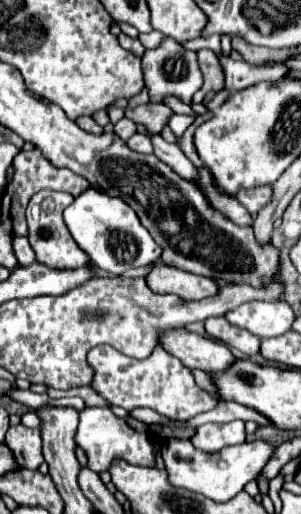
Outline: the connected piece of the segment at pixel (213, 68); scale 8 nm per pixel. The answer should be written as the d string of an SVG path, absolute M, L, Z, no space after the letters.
M199 50L197 58L199 58L199 66L201 66L205 82L203 82L201 90L193 96L193 102L201 104L209 92L219 92L225 88L225 74L223 74L219 58L215 56L213 50Z

